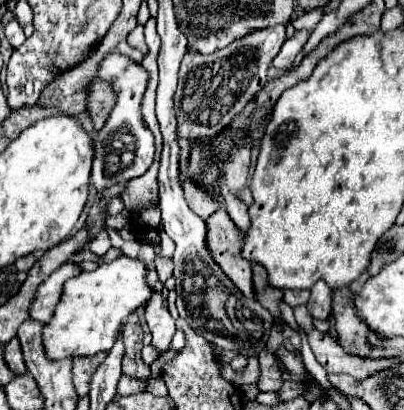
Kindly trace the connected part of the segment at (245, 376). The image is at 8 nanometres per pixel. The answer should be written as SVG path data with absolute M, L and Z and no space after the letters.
M251 356L247 368L241 370L241 372L233 370L229 364L223 364L223 366L221 366L221 374L223 374L229 382L235 382L235 384L239 384L239 386L243 386L243 384L255 384L255 382L259 380L259 374L261 374L261 370L259 370L259 360L257 360L255 356Z

